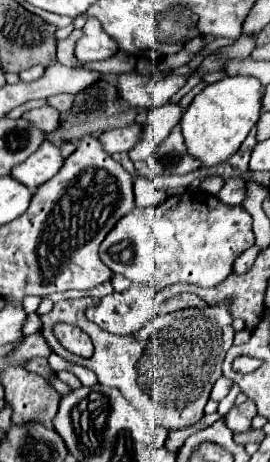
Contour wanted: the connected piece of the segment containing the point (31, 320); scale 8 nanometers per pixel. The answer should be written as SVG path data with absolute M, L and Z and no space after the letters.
M30 313L26 317L26 323L24 323L24 335L30 335L30 333L36 333L42 329L42 321L40 321L40 315L38 313Z

